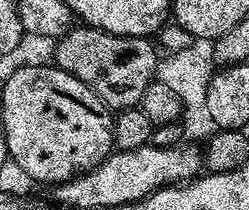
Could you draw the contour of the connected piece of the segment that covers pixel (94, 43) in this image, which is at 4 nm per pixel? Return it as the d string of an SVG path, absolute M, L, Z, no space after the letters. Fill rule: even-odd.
M80 24L54 42L56 69L65 71L85 83L112 110L134 109L145 87L156 80L161 60L156 46L146 37L118 37L90 25Z

